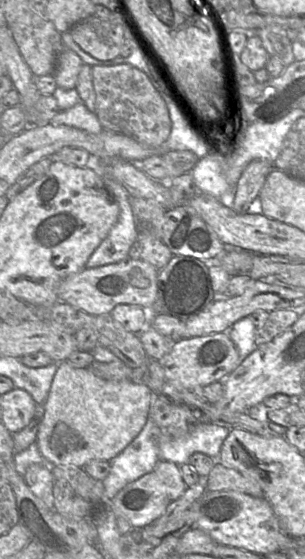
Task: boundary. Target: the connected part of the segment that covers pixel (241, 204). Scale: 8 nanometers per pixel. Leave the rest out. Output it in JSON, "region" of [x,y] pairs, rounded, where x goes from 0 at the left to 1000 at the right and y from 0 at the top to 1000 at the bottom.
{"region":[[[830,286],[807,297],[767,342],[761,374],[774,381],[813,381],[820,367],[849,351],[892,302],[892,293],[866,286]]]}

